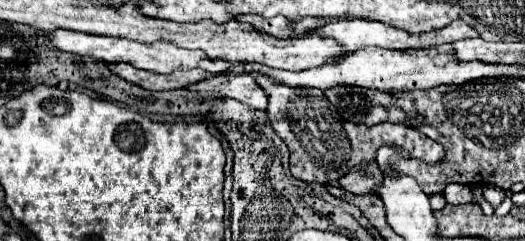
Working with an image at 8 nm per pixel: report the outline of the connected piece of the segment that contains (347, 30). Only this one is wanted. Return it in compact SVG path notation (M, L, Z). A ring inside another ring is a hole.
M337 20L327 24L325 28L315 30L313 34L319 34L323 38L331 36L335 38L339 44L343 44L349 50L361 50L361 48L369 48L369 46L381 46L381 48L393 48L393 50L407 50L407 48L431 48L431 46L441 46L441 44L449 44L449 42L457 42L463 38L475 38L479 36L477 30L469 28L463 22L453 22L445 28L439 30L431 30L431 32L419 32L419 34L411 34L405 30L395 30L393 26L383 26L381 22L367 22L367 20Z

